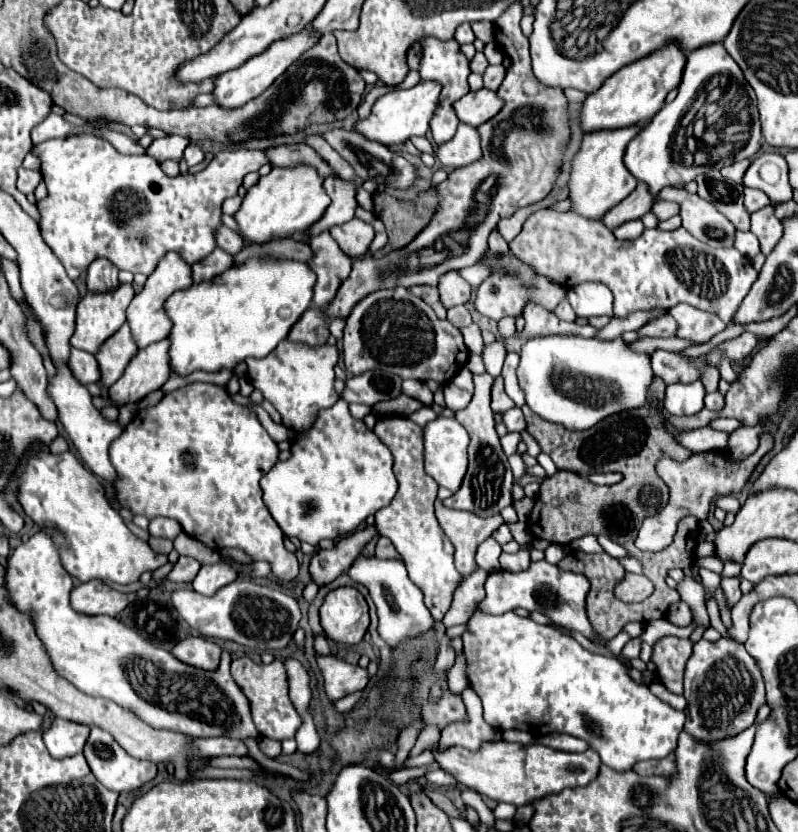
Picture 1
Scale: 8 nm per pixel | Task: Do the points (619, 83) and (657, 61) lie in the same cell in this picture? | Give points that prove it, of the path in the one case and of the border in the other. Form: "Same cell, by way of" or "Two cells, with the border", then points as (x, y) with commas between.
Same cell, by way of (628, 77)

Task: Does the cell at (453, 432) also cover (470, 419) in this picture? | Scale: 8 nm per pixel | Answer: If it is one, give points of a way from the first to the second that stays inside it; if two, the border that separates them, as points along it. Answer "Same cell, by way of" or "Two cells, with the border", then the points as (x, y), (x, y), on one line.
Two cells, with the border (453, 493), (456, 493), (461, 488), (465, 478), (468, 469), (468, 448), (470, 445), (469, 434), (454, 417)

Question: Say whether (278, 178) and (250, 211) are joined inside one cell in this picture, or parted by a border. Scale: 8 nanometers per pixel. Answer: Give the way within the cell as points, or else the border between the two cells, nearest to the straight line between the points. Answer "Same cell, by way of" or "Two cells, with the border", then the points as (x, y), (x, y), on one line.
Same cell, by way of (273, 200)

